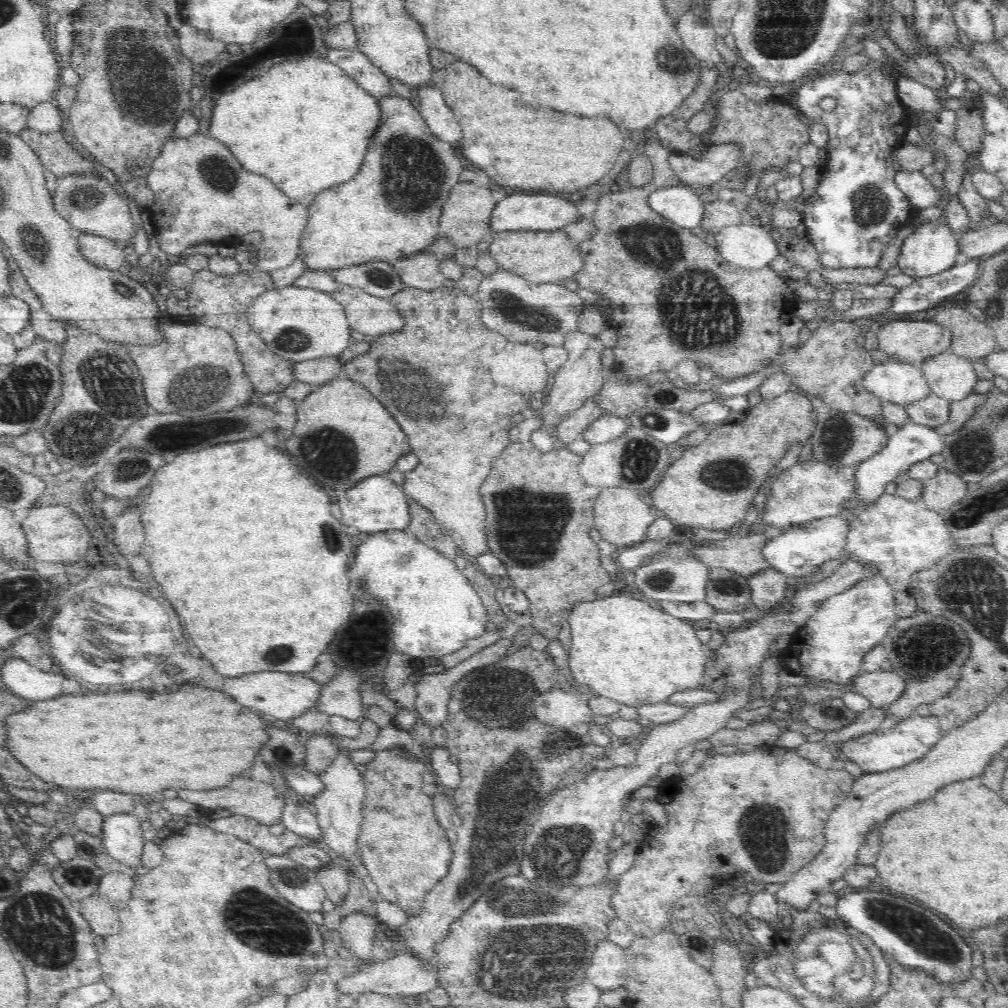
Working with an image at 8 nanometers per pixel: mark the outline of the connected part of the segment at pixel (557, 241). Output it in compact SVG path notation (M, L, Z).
M504 231L494 234L488 252L503 270L525 278L530 283L559 283L563 278L571 278L584 266L578 244L566 231Z

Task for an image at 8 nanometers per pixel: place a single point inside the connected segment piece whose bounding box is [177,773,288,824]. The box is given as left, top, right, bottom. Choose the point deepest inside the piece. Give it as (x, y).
(243, 795)

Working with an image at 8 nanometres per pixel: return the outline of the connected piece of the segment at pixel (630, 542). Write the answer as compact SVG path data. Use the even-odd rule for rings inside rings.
M619 486L601 489L593 506L594 528L602 540L624 548L646 542L646 529L659 516L660 512L648 503L647 498Z

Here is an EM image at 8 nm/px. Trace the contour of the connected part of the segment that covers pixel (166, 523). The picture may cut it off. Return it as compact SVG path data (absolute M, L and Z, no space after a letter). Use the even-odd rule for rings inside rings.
M261 437L252 440L240 440L240 442L226 442L218 444L200 452L190 452L176 456L170 464L160 468L151 480L150 494L147 495L146 504L148 510L142 514L146 544L154 550L148 556L148 562L152 566L152 574L156 582L162 586L164 594L180 614L186 632L190 634L194 646L202 652L202 656L218 670L223 677L238 678L240 675L249 675L250 672L264 672L272 670L279 673L306 673L316 664L316 658L326 650L326 646L334 640L334 632L350 618L352 614L352 594L350 594L350 582L346 578L346 570L351 564L354 555L357 537L347 526L342 526L330 512L330 498L324 490L320 490L314 480L302 476L298 468L290 462L288 456L284 456L276 448L268 448Z

